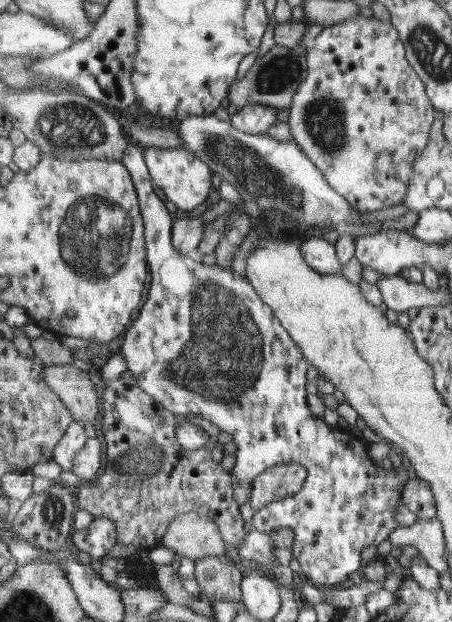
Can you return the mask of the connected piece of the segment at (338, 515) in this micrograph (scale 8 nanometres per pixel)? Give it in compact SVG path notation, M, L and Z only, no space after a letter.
M129 140L128 147L124 152L122 163L128 168L129 173L133 176L137 193L141 199L141 212L145 219L145 238L146 247L149 249L149 266L152 275L150 281L150 289L148 290L148 297L146 299L145 308L141 309L137 320L130 326L129 332L125 333L120 352L123 353L125 360L128 362L128 369L133 372L136 379L140 383L140 387L148 392L157 402L169 409L171 412L180 415L195 414L204 419L209 420L211 423L216 424L221 430L233 436L233 442L237 445L235 467L232 471L234 478L234 492L239 504L245 504L250 500L250 490L252 489L252 480L258 477L261 473L268 471L270 468L277 465L296 464L298 467L305 471L304 485L299 492L292 495L287 495L284 499L270 502L267 506L260 508L254 514L253 524L254 529L259 530L265 535L271 535L279 528L292 529L294 532L294 542L292 546L292 556L299 562L300 568L310 578L310 581L316 586L340 586L345 581L351 581L357 570L361 568L361 552L363 548L368 546L379 546L384 540L389 540L389 535L393 534L395 528L399 528L399 521L397 521L398 506L404 503L404 488L408 483L407 473L399 472L396 468L385 469L380 464L377 464L371 456L369 456L369 444L364 441L356 431L344 431L339 426L329 426L323 418L313 414L308 403L308 382L307 382L307 368L309 363L301 350L301 347L293 340L276 314L273 312L268 304L261 298L260 293L251 284L248 277L243 274L239 276L232 271L229 267L226 269L219 265L205 265L201 260L189 259L188 255L181 254L173 244L172 228L174 225L174 218L171 212L167 210L163 195L160 194L152 180L152 174L149 171L148 164L144 157L142 147L133 140Z

